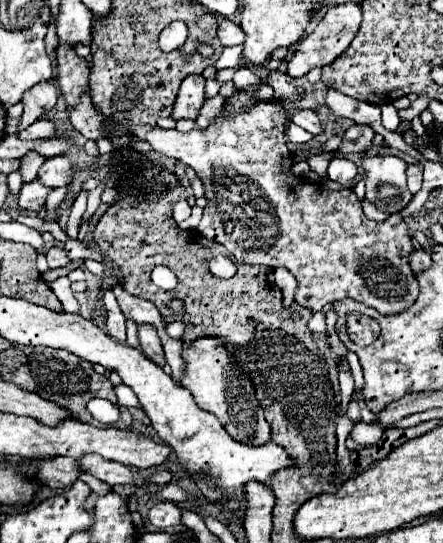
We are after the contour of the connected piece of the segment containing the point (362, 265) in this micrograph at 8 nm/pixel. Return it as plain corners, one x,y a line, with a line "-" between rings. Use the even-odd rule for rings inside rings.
84,92
76,106
68,106
68,118
88,140
130,136
194,168
208,198
198,232
226,246
238,262
288,268
298,280
296,304
318,312
328,302
354,298
382,314
396,314
414,304
418,284
408,264
414,246
402,214
374,222
366,218
354,190
330,190
326,184
306,186
290,174
290,156
272,156
264,140
238,140
232,118
186,134
150,124
116,126
110,132
110,120
92,106
90,92

